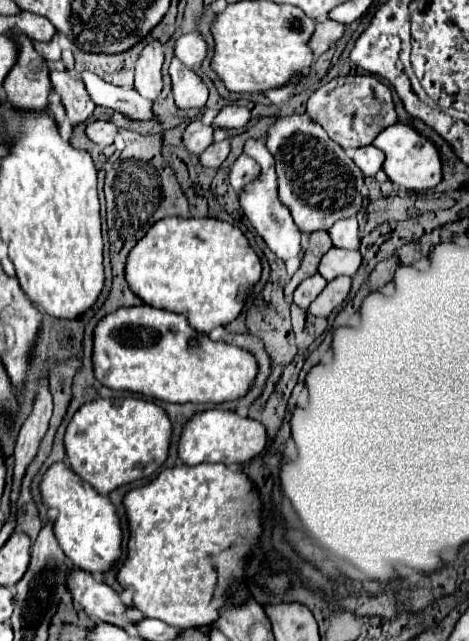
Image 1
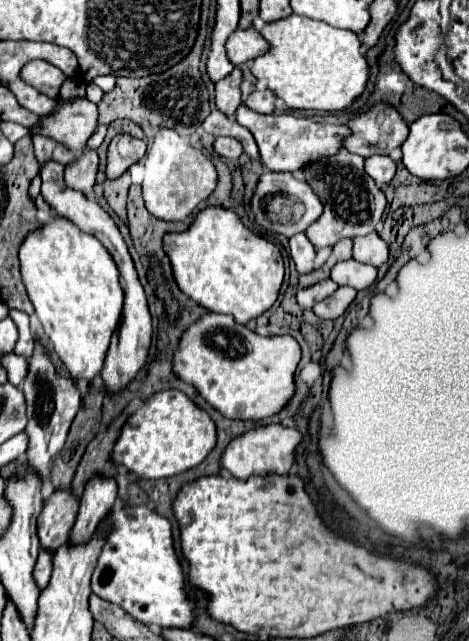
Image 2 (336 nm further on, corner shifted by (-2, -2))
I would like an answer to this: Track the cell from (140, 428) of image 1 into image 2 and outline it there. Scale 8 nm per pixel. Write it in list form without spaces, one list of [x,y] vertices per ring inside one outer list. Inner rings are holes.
[[[168,389],[154,393],[138,411],[128,417],[114,445],[112,459],[142,479],[162,479],[200,465],[214,447],[216,423],[210,419],[210,415],[200,409],[186,393]]]

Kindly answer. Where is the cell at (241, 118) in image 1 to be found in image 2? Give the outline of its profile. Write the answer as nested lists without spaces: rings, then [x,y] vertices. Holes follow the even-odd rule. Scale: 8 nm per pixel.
[[[270,89],[264,91],[254,91],[246,101],[244,101],[250,109],[258,111],[258,113],[274,113],[274,103],[276,103],[276,93]]]

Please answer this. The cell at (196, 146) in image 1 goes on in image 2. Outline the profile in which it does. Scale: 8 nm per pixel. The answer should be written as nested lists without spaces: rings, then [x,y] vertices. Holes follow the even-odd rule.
[[[234,67],[234,71],[216,83],[216,107],[224,111],[226,115],[236,113],[240,101],[240,83],[242,83],[242,71],[240,67]]]

